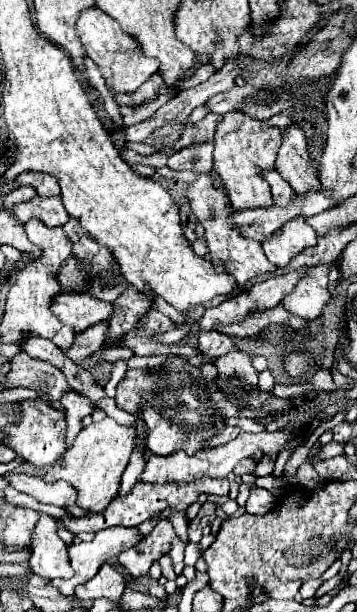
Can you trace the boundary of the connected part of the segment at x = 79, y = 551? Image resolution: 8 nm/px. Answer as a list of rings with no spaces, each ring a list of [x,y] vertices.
[[[118,526],[118,528],[96,532],[92,542],[78,542],[68,548],[74,576],[70,580],[50,580],[50,582],[64,596],[72,596],[74,588],[78,584],[84,584],[90,578],[94,578],[104,562],[108,562],[110,558],[118,556],[120,552],[132,548],[140,540],[142,540],[142,534],[138,532],[138,528]]]

